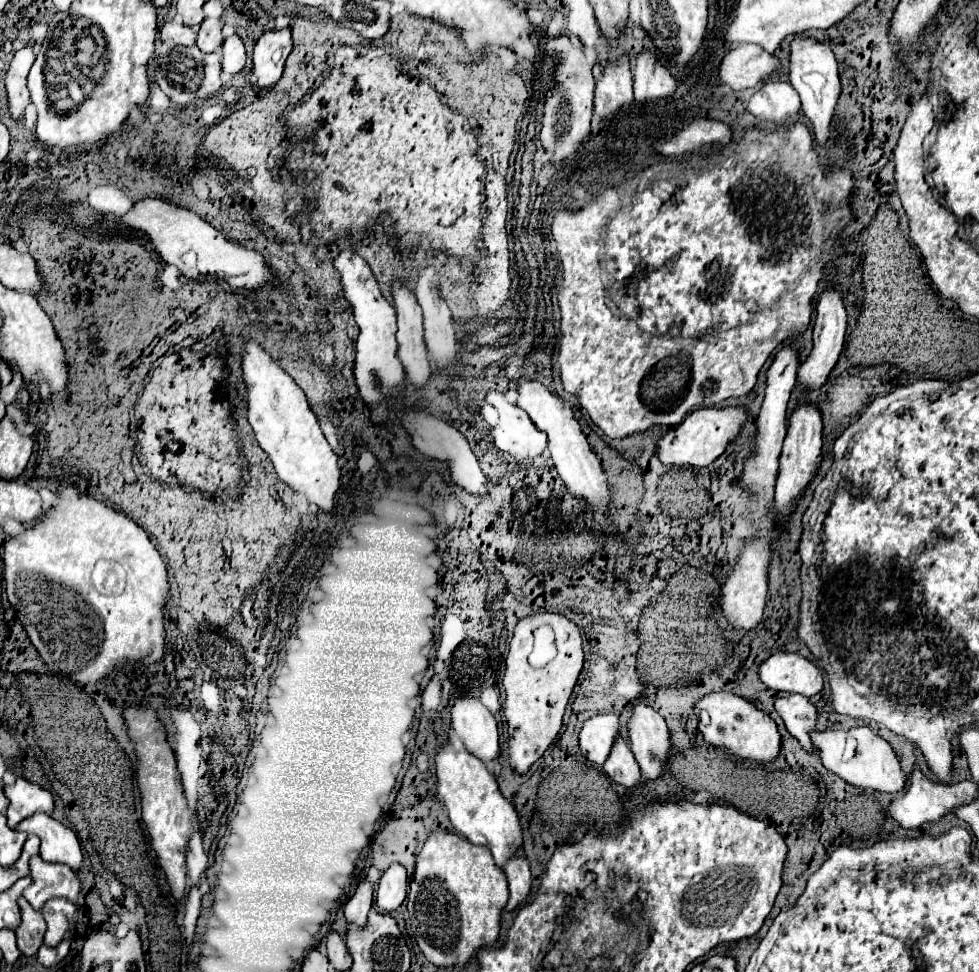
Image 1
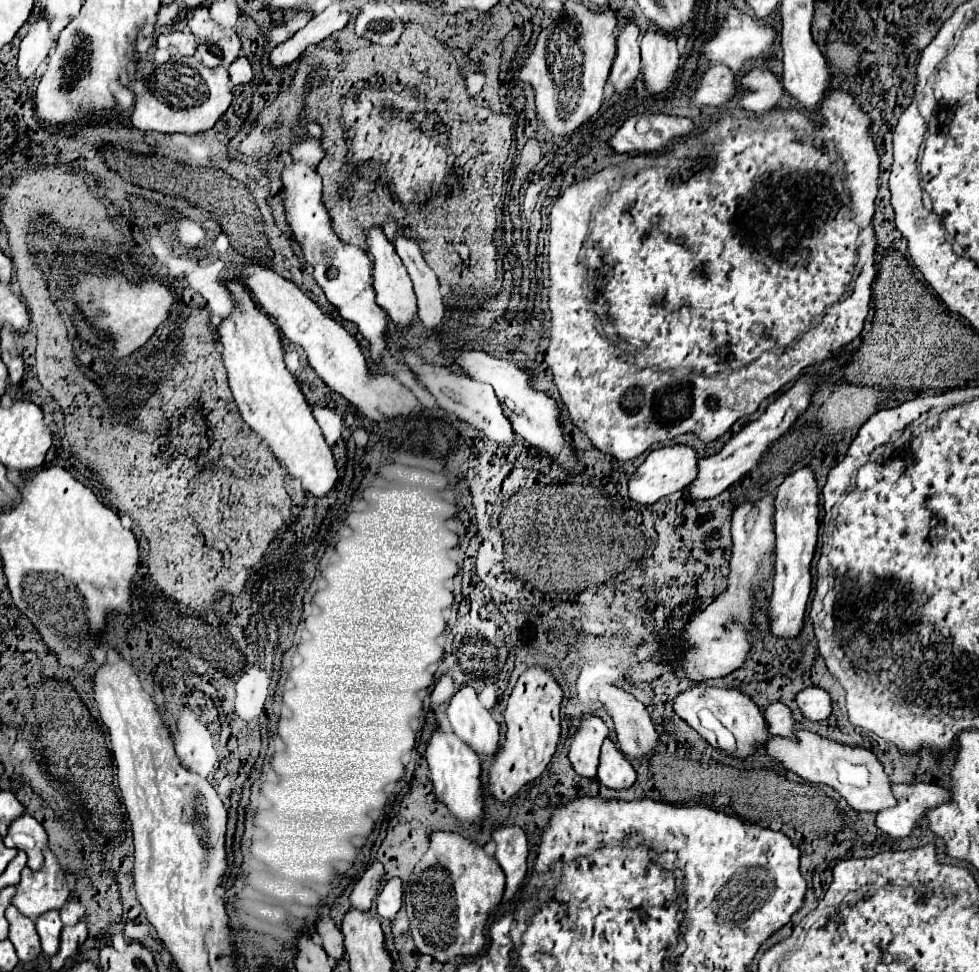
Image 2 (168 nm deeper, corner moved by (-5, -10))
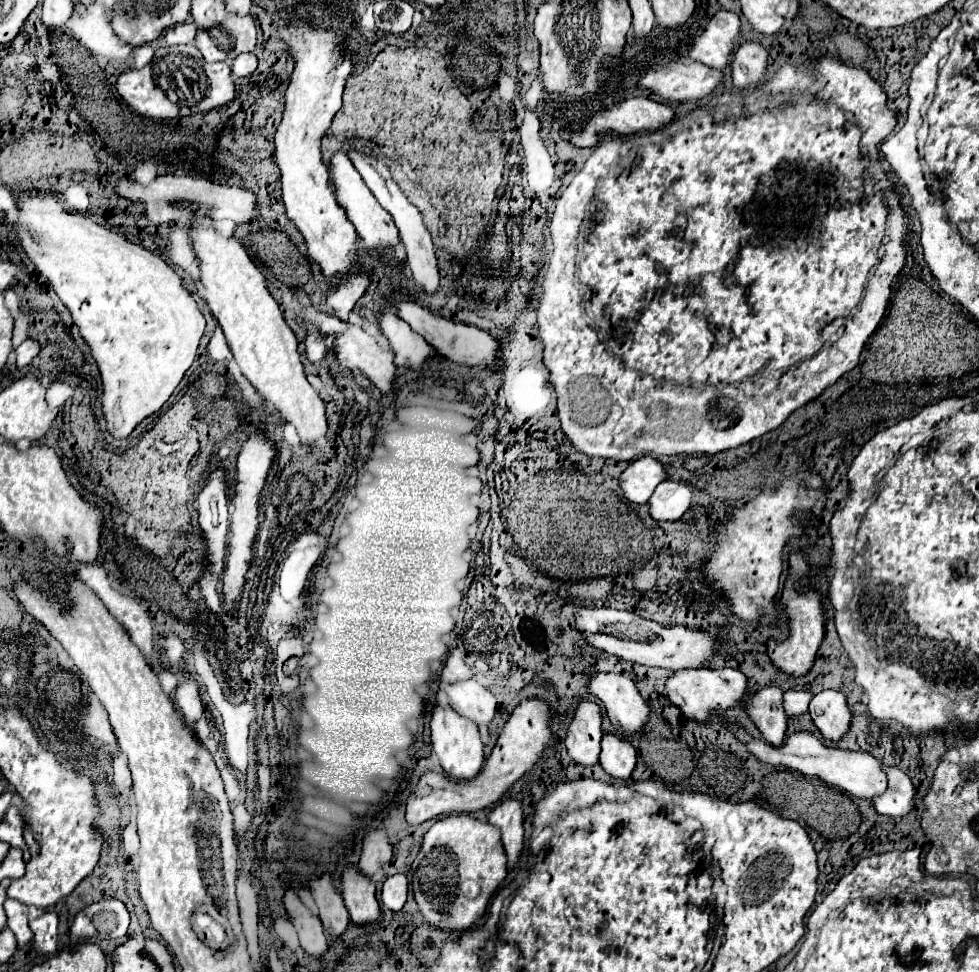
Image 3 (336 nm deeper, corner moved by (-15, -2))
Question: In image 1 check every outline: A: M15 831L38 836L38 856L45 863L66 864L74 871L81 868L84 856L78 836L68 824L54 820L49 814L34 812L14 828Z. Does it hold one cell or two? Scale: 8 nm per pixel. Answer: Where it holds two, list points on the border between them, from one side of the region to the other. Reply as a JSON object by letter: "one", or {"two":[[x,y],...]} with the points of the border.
{"A":"one"}

